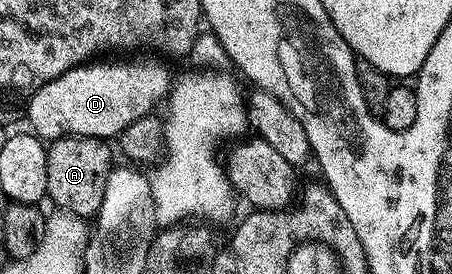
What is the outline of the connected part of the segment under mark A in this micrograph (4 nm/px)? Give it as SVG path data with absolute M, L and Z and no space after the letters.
M67 135L64 139L54 139L47 147L47 189L46 196L53 198L54 208L62 212L78 217L96 216L97 210L101 207L101 202L105 196L105 186L109 172L115 166L113 160L114 148L109 148L110 144L103 139L92 139L86 135Z

